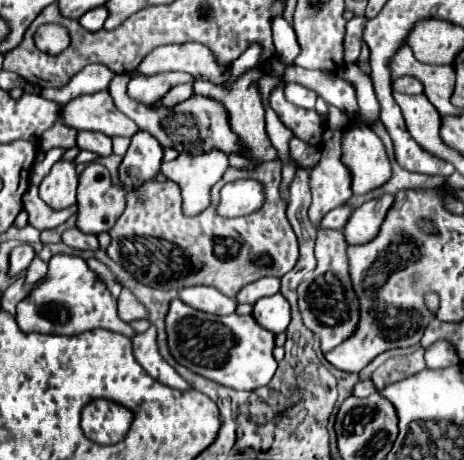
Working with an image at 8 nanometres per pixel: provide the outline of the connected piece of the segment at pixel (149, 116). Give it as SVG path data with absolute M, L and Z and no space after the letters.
M115 75L115 79L109 85L109 93L117 105L117 109L121 113L125 113L127 117L131 117L139 129L151 133L161 147L173 147L177 151L185 151L185 153L203 153L205 149L217 147L223 153L239 153L239 141L235 137L235 133L231 133L229 123L227 123L227 113L225 107L211 99L211 97L201 97L201 95L193 95L187 101L175 105L175 107L163 107L163 109L151 109L143 103L137 103L133 99L127 97L127 75Z

